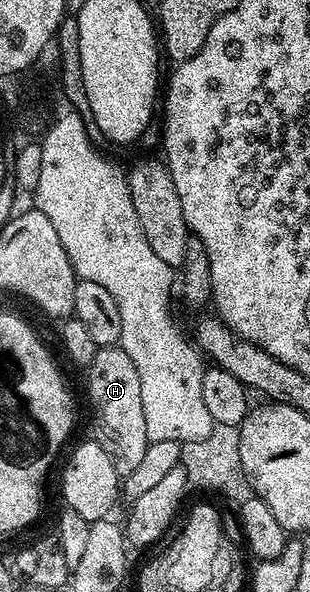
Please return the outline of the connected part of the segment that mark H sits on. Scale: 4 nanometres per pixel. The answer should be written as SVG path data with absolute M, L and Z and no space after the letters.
M118 344L100 348L93 356L91 365L86 367L85 374L87 394L95 409L95 426L99 429L97 441L101 448L105 448L105 452L109 452L113 468L117 468L120 476L125 476L138 467L148 444L145 408L141 408L141 376L137 376L133 360L129 360L123 347Z

